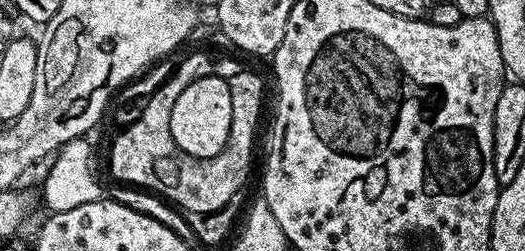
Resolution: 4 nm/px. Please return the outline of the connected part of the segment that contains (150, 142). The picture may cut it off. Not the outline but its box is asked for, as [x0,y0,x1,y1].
[112,54,254,216]

